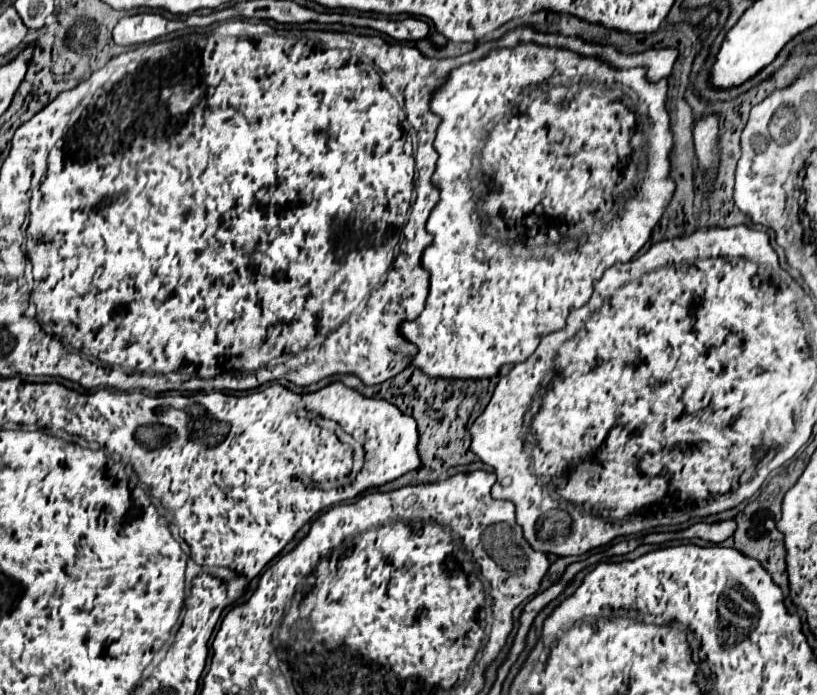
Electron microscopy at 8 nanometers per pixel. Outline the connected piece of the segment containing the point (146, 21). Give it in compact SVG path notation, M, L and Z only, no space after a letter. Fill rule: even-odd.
M136 14L122 18L114 26L112 38L120 46L134 46L134 44L152 42L180 28L186 28L186 24L178 20L166 20L160 14Z

